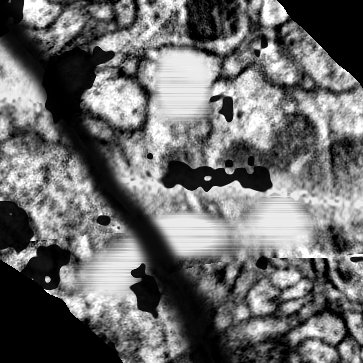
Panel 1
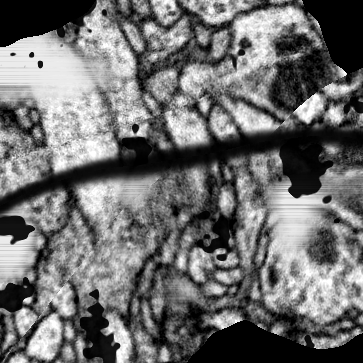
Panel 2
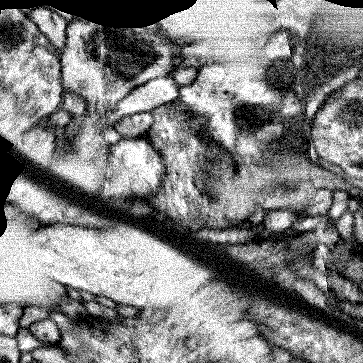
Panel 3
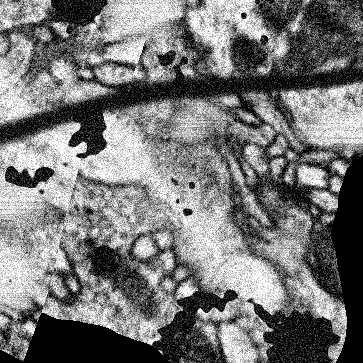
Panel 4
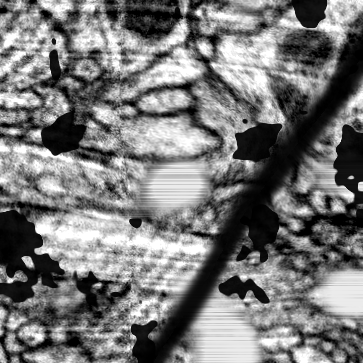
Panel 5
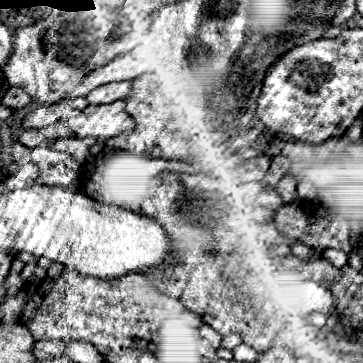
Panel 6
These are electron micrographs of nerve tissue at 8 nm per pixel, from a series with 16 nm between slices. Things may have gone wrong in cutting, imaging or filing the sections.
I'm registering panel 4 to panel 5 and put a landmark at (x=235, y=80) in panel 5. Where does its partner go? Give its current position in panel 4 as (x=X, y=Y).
(x=198, y=30)

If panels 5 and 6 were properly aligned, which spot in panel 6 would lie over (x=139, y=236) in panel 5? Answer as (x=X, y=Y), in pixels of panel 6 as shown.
(x=76, y=210)

